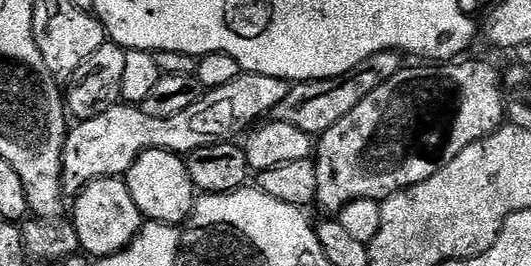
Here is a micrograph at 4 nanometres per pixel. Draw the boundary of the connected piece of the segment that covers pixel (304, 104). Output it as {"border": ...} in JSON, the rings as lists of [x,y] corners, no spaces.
{"border":[[[397,49],[380,51],[376,55],[368,55],[364,63],[352,67],[339,77],[325,77],[315,81],[299,81],[291,84],[288,95],[274,109],[272,117],[274,121],[283,121],[300,131],[311,135],[321,135],[328,131],[328,127],[336,127],[352,107],[356,107],[363,99],[368,99],[380,83],[388,83],[392,75],[396,75],[404,68],[403,54]]]}

